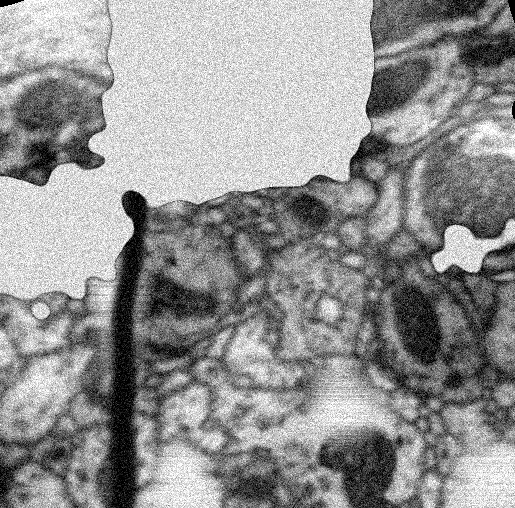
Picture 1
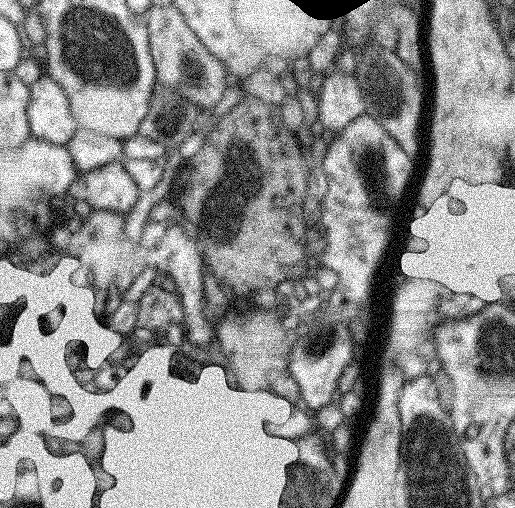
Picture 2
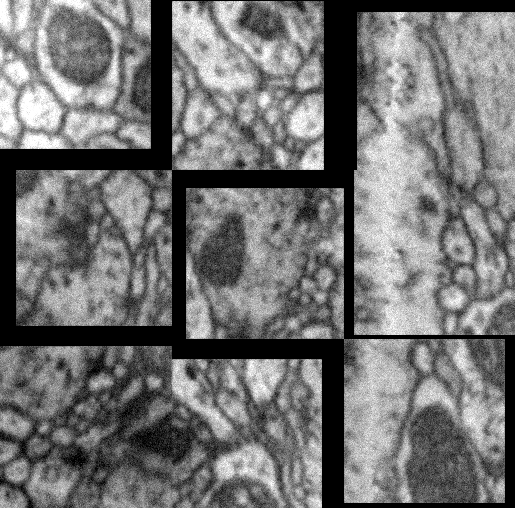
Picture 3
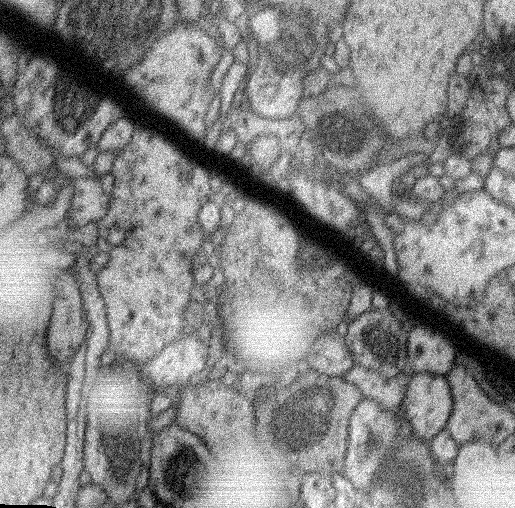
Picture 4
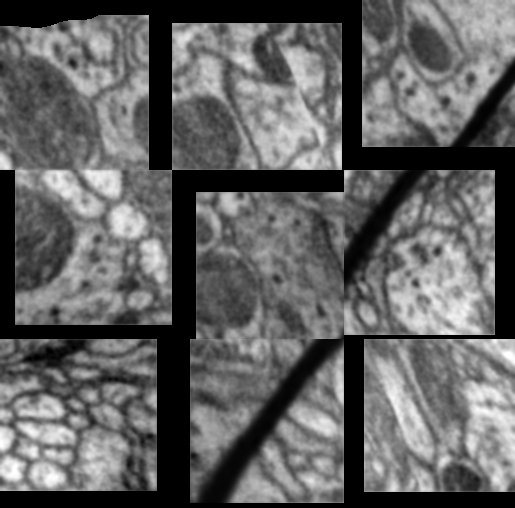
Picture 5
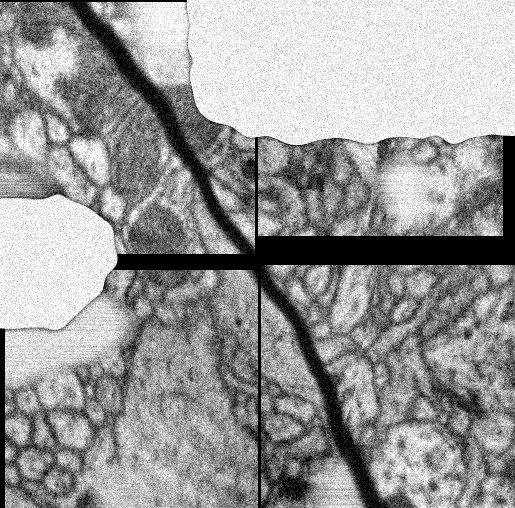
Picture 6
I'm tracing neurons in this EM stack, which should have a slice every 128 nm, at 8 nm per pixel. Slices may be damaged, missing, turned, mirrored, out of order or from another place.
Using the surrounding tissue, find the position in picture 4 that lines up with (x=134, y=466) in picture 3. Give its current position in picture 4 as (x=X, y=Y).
(x=405, y=111)

